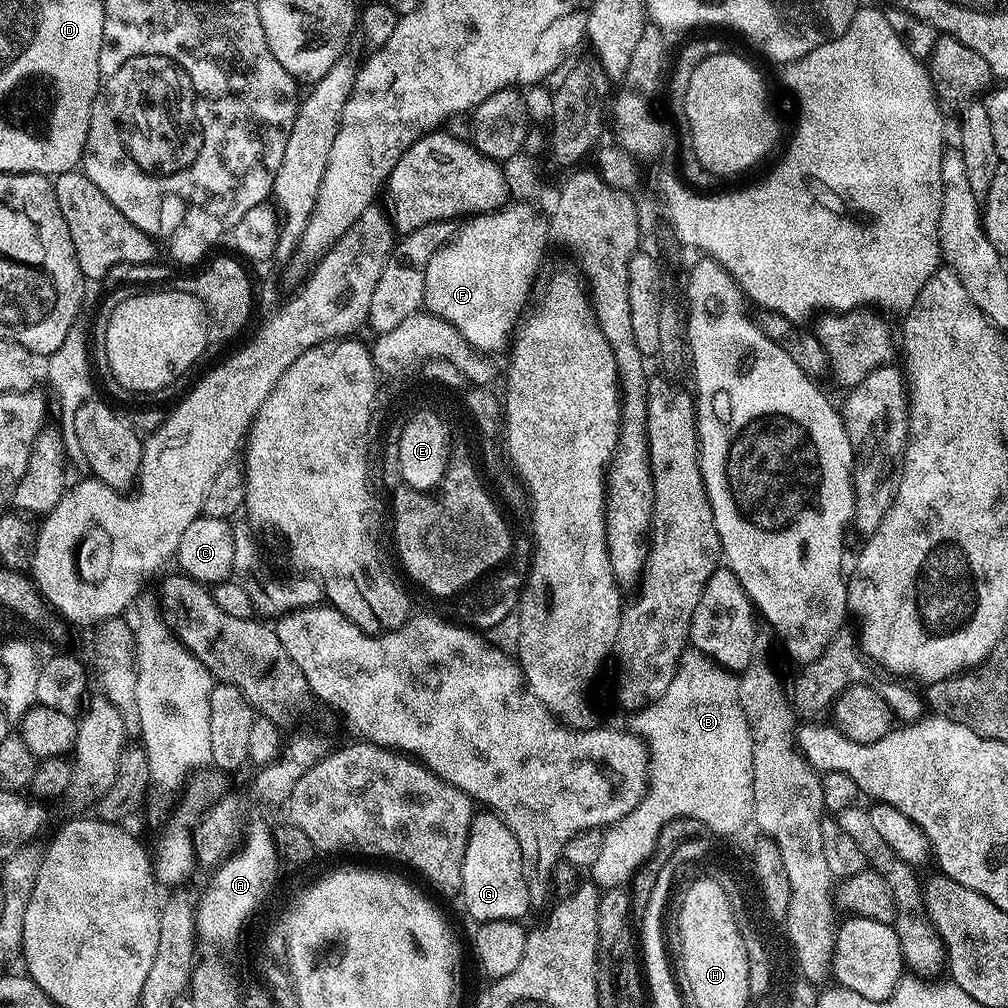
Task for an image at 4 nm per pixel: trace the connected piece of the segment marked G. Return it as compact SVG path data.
M487 810L473 815L468 831L468 845L462 862L462 886L460 896L464 908L476 919L518 920L530 912L526 878L522 874L522 854L518 850L518 838L500 821L500 817Z

